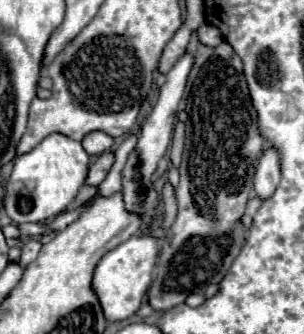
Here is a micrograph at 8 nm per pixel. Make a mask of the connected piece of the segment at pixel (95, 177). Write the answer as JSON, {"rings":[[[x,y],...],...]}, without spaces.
{"rings":[[[110,152],[100,154],[100,156],[96,158],[96,162],[94,162],[94,164],[90,166],[90,170],[88,170],[86,184],[88,184],[88,186],[98,186],[98,184],[106,178],[106,174],[108,174],[112,162],[114,162],[114,156],[112,156]]]}

